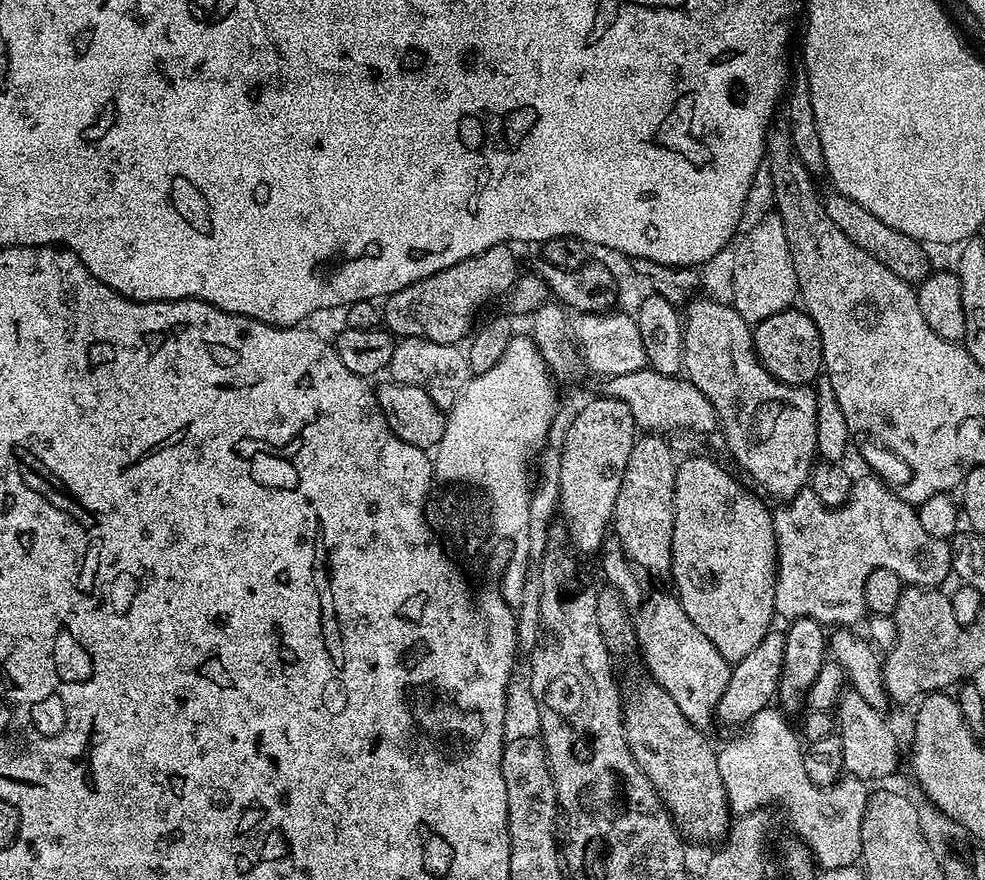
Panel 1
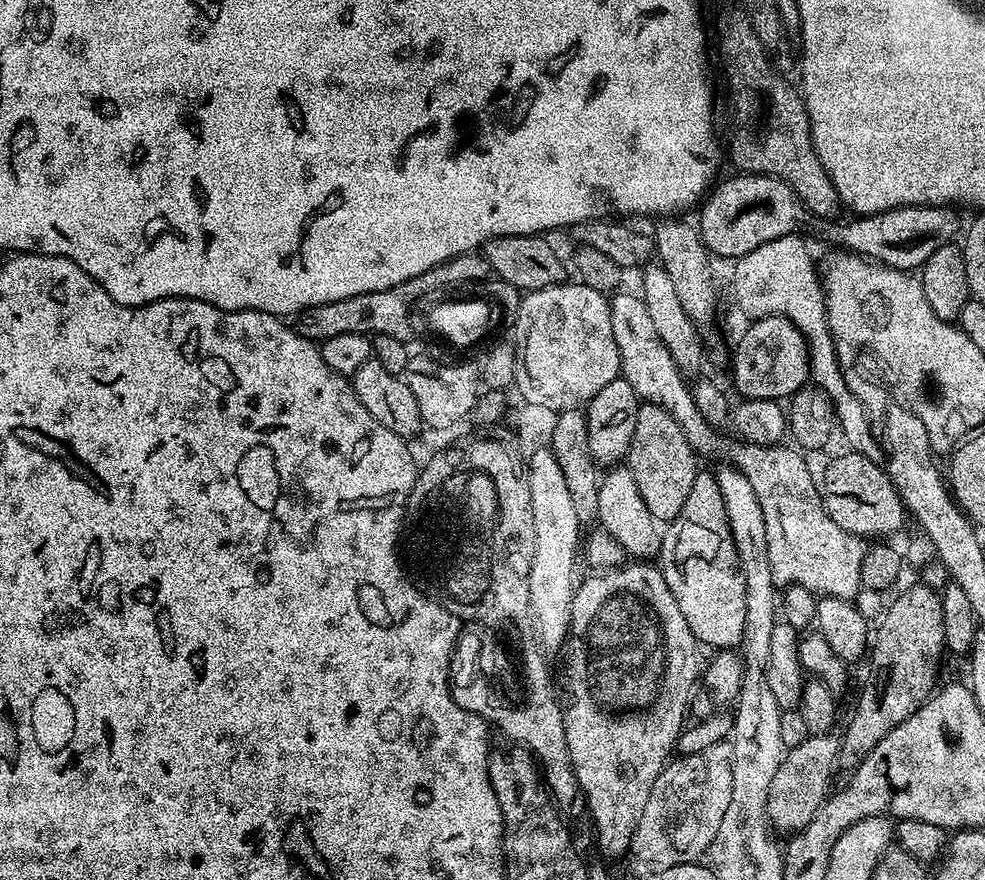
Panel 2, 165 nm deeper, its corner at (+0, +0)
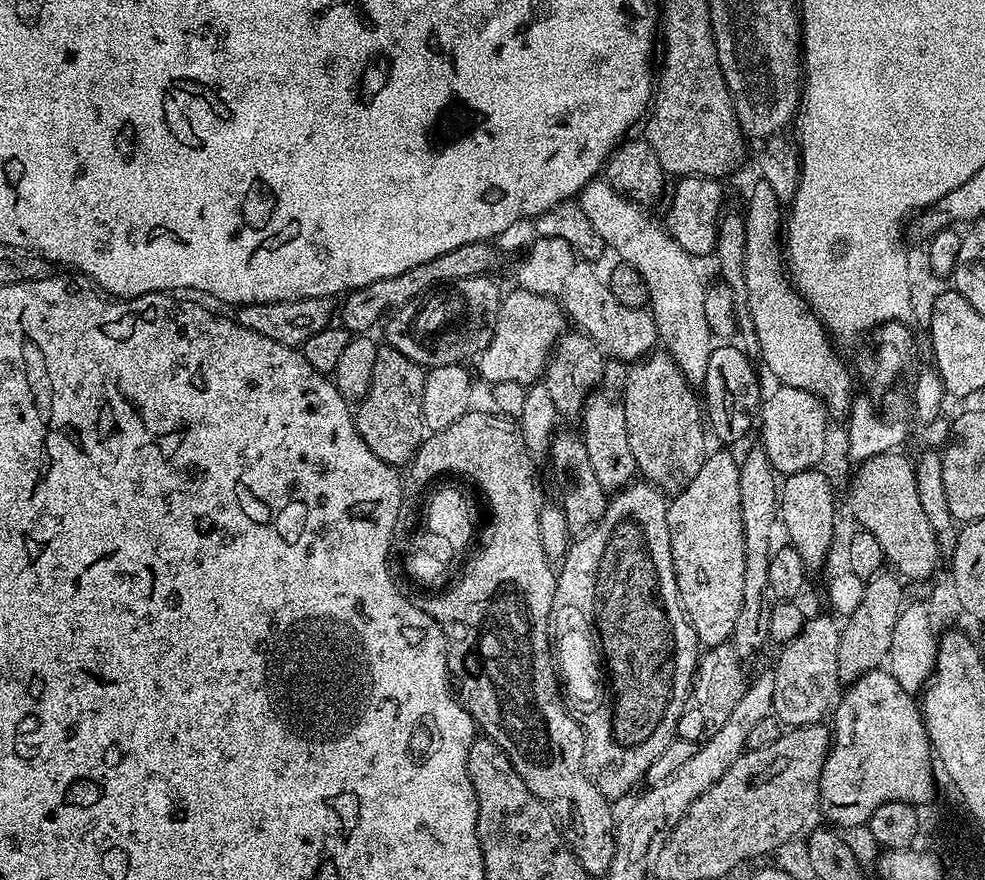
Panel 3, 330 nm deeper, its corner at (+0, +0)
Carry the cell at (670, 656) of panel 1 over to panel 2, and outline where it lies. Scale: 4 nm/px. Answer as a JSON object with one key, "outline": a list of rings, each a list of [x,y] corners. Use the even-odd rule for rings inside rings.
{"outline":[[[612,466],[605,472],[608,473],[600,476],[598,506],[594,513],[595,519],[600,519],[599,527],[619,551],[621,548],[628,555],[625,557],[655,557],[660,550],[662,532],[658,527],[658,521],[652,517],[650,510],[646,510],[646,504],[642,502],[638,484],[634,482],[634,474],[626,466]]]}

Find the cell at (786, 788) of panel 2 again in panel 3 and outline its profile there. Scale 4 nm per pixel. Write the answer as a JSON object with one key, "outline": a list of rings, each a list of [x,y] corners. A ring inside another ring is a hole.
{"outline":[[[882,570],[877,576],[871,576],[866,581],[862,603],[858,605],[858,610],[854,610],[854,614],[846,617],[840,630],[838,678],[841,685],[855,684],[867,672],[877,671],[887,661],[895,623],[898,622],[900,611],[906,604],[903,586],[905,587],[901,577],[888,570]]]}

